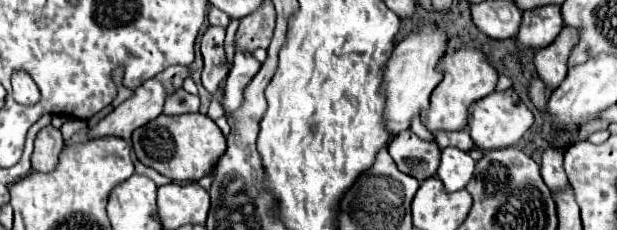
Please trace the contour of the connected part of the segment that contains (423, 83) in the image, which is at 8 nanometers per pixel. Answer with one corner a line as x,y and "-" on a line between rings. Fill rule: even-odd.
420,27
394,47
392,57
384,71
384,83
382,83
382,93
386,97
384,125
390,135
398,135
400,131
408,129
412,117
416,117
416,115
420,115
420,111
428,109
430,93
442,79
436,65
446,51
446,41
448,41
448,37
438,27

